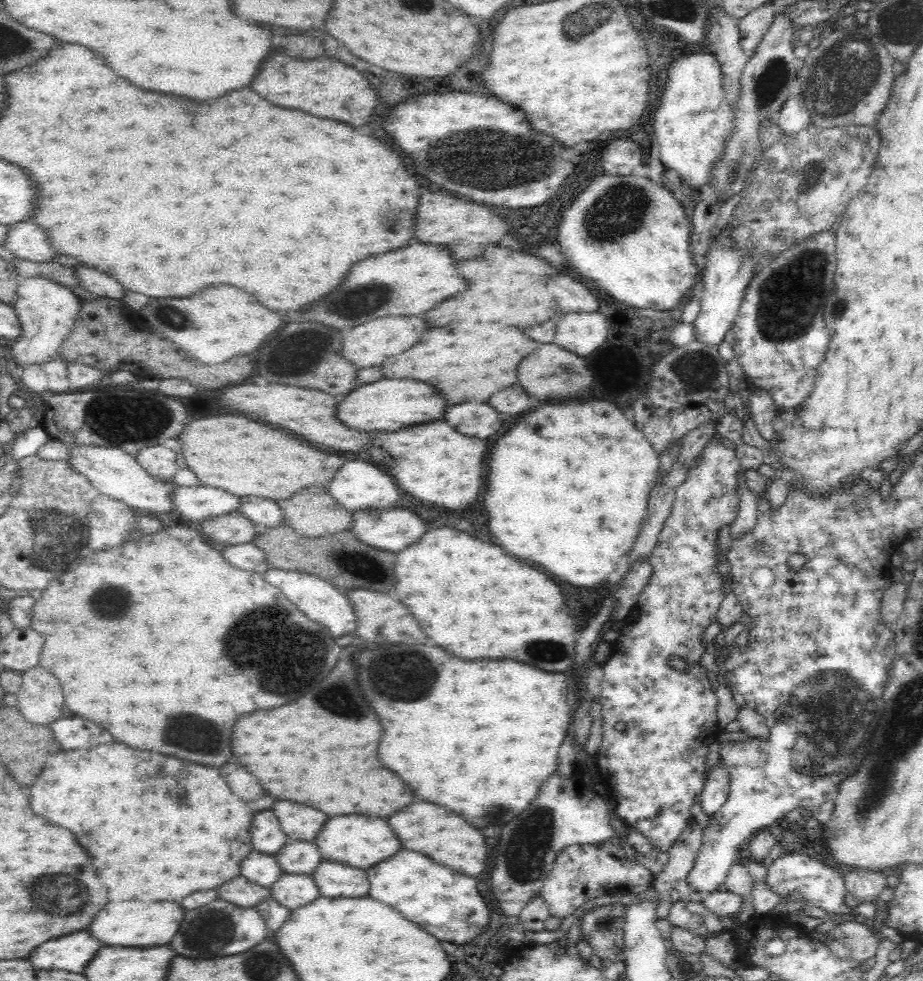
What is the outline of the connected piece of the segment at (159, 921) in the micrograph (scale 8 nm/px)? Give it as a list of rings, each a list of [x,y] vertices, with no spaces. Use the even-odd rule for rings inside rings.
[[[108,902],[90,924],[90,936],[106,946],[164,946],[178,932],[182,908],[176,902]]]

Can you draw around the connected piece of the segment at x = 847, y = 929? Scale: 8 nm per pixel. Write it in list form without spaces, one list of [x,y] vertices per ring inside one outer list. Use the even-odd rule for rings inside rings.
[[[855,920],[845,921],[830,931],[834,942],[828,942],[828,949],[840,959],[862,963],[876,955],[879,940],[866,925]]]

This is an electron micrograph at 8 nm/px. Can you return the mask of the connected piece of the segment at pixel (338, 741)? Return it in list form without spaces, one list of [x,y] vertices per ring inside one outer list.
[[[318,684],[310,694],[292,704],[240,716],[232,728],[232,754],[274,798],[308,804],[328,816],[366,814],[388,818],[408,806],[414,794],[394,772],[382,768],[376,754],[380,738],[382,726],[372,710],[362,718],[340,716],[332,710]]]

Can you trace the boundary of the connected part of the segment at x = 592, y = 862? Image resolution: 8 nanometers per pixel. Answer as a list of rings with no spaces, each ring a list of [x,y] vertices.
[[[605,841],[595,845],[570,844],[564,846],[547,874],[540,895],[547,902],[552,916],[563,919],[585,901],[608,894],[641,894],[652,887],[654,874],[626,855],[622,844]]]

